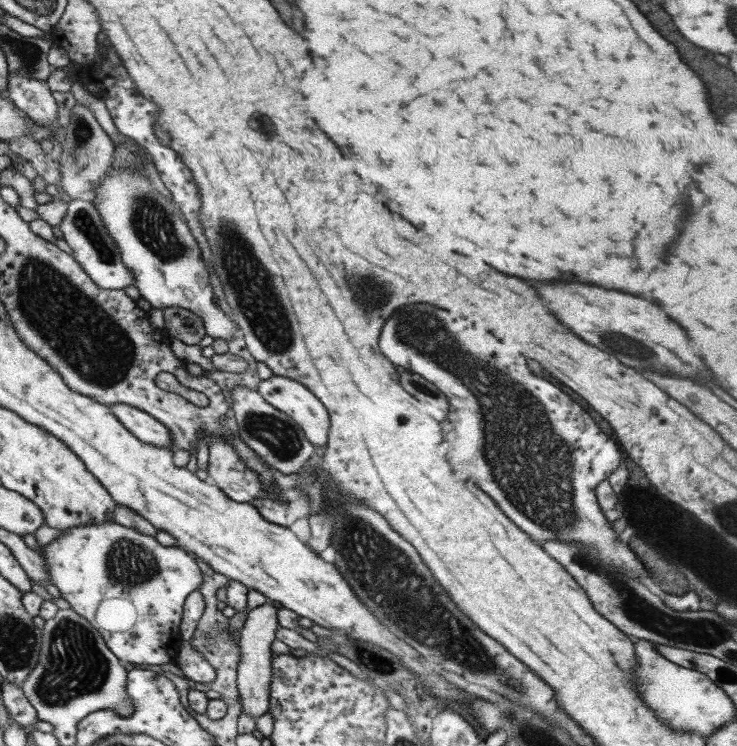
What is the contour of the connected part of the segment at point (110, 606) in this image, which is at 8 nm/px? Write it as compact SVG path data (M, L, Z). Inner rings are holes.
M105 522L105 524L81 524L81 528L69 528L69 530L63 530L59 534L59 538L55 538L51 544L47 544L43 548L43 560L45 560L45 566L49 570L49 584L53 584L59 592L61 592L61 600L65 600L69 604L69 608L85 618L105 640L105 646L119 658L119 662L123 664L175 664L175 658L179 654L179 648L183 646L183 640L181 640L181 614L183 614L183 604L185 604L185 598L199 590L201 582L203 582L203 574L197 566L197 560L193 556L189 556L185 550L179 550L175 546L161 546L157 544L155 538L149 538L149 536L143 536L143 534L137 534L137 530L131 530L131 528L125 528L125 526L119 526L117 522Z

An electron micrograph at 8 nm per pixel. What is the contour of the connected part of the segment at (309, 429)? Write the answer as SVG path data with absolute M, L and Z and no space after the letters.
M271 376L259 382L257 392L265 402L291 416L313 446L327 444L329 414L325 406L317 400L317 396L311 390L307 390L301 382Z

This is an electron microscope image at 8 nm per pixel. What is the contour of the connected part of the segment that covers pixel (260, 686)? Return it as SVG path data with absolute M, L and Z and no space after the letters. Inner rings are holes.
M267 600L265 604L253 608L247 614L247 620L243 628L239 630L239 648L241 648L241 660L237 666L237 692L241 698L241 712L253 716L255 720L267 712L269 708L269 678L271 678L271 642L275 640L277 630L277 608Z

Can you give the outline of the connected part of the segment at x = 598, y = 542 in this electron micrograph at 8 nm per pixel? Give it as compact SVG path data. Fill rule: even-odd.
M409 304L397 308L381 328L379 350L391 364L425 378L443 392L449 404L449 414L439 426L447 448L447 462L457 472L465 474L469 482L477 484L477 488L481 488L497 508L501 508L501 512L523 530L525 536L535 544L563 542L583 546L583 552L589 552L589 556L603 566L609 564L609 568L641 580L645 566L641 566L633 550L607 526L609 522L603 518L603 510L595 498L597 484L607 480L613 470L619 468L621 446L613 436L603 434L579 404L553 384L533 376L527 370L523 356L521 366L513 366L513 358L503 356L503 344L493 338L493 334L485 332L485 328L475 328L469 320L455 318L431 304ZM539 398L549 400L549 418L545 416L545 404L541 406Z

